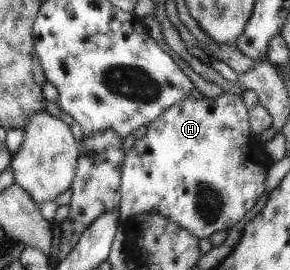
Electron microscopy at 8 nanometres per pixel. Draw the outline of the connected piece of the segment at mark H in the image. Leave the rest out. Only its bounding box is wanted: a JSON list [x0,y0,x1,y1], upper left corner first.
[118,93,267,238]

